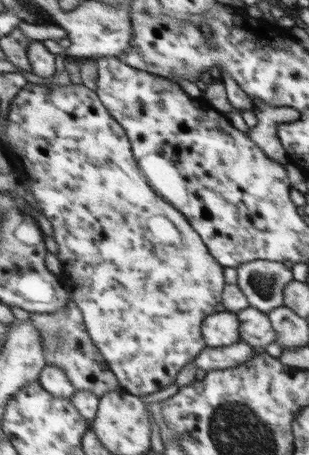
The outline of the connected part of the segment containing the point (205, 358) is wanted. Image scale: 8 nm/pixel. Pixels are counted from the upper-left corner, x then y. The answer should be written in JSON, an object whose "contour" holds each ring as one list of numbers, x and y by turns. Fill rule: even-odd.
{"contour":[[241,341,232,346,224,347,208,347,197,358,199,368,210,372,218,369,240,366,247,360,251,359,259,350,255,350,248,344,243,344]]}

